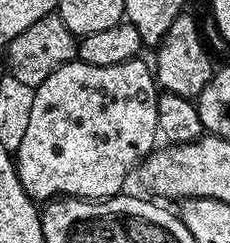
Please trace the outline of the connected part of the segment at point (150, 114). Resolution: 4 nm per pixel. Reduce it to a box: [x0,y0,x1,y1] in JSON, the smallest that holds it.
[17,59,160,203]

